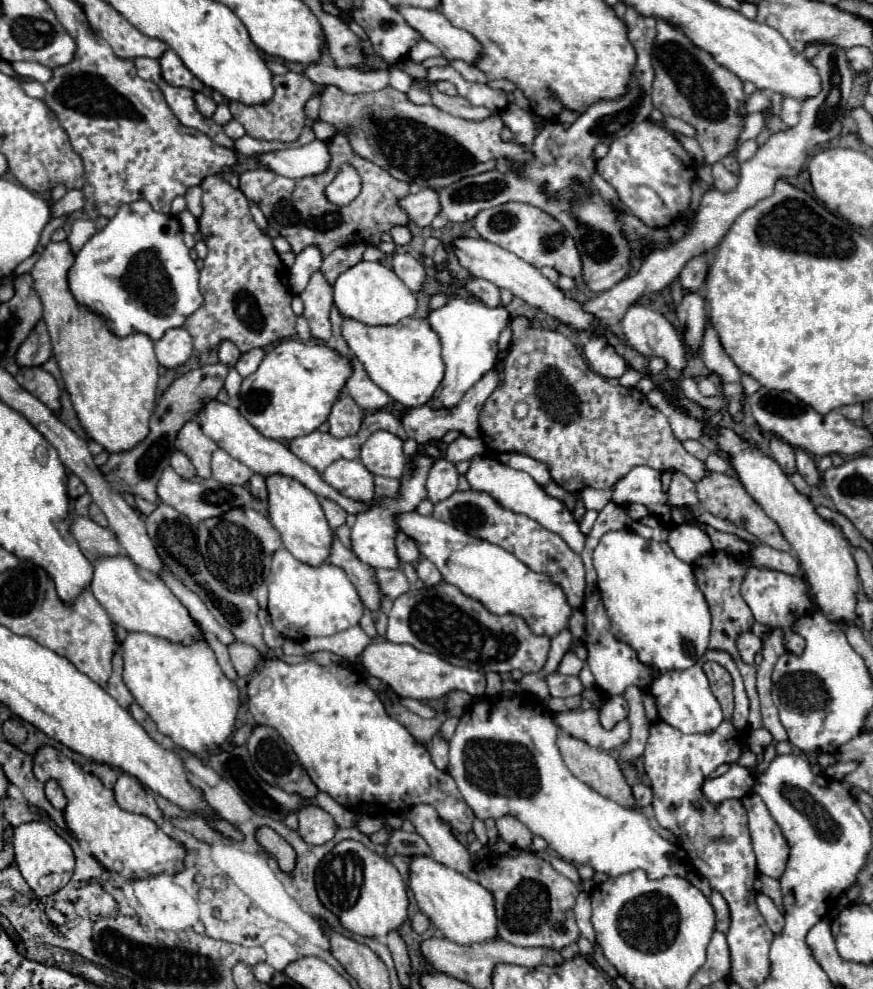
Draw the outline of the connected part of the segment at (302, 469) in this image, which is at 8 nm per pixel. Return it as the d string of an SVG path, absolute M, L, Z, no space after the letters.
M210 401L200 413L198 413L198 421L202 425L202 431L216 441L216 445L220 449L224 449L230 457L238 459L240 463L244 463L246 467L250 467L254 473L260 473L260 475L286 475L290 479L296 479L300 481L304 487L308 487L314 495L318 497L326 497L334 503L338 503L346 513L352 513L352 515L358 515L360 511L366 511L370 505L378 503L376 499L372 503L364 503L364 501L356 501L356 499L348 499L344 495L340 495L340 491L336 491L334 487L330 487L322 477L320 473L310 467L308 463L304 463L300 457L296 457L288 445L280 443L280 441L274 441L274 439L268 439L264 435L260 435L240 413L236 407L230 407L230 405L224 405L224 403L218 403L218 401Z

